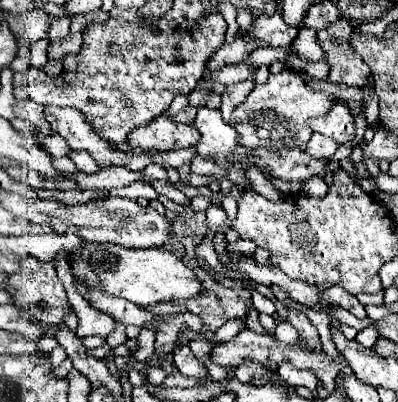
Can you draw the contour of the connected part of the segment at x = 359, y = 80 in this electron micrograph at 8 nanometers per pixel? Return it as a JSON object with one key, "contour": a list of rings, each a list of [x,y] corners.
{"contour":[[[338,17],[326,29],[318,31],[318,45],[324,51],[324,61],[330,73],[324,81],[344,83],[348,87],[366,87],[370,79],[370,67],[352,49],[352,25],[346,17]]]}

